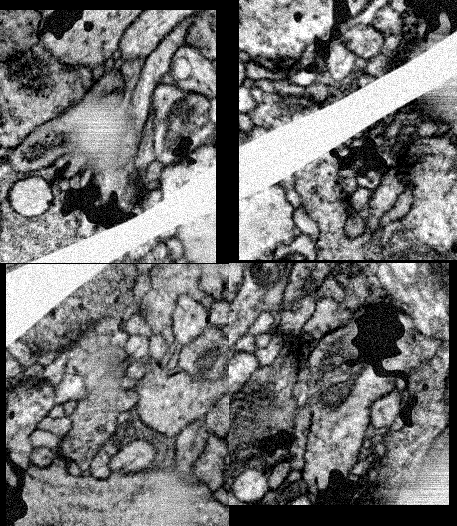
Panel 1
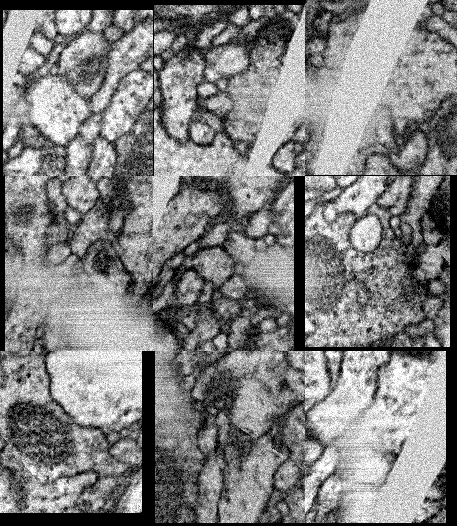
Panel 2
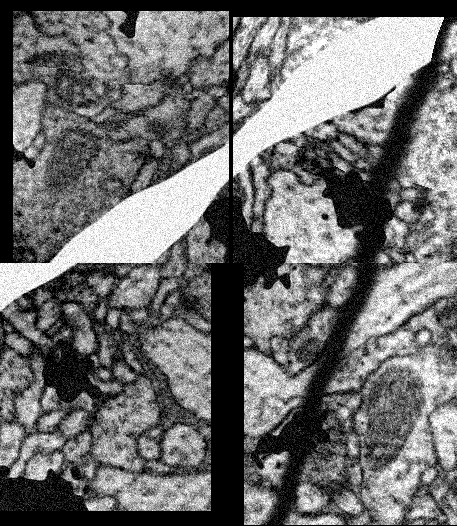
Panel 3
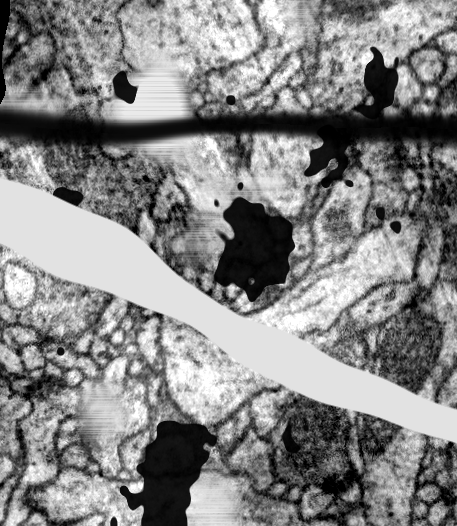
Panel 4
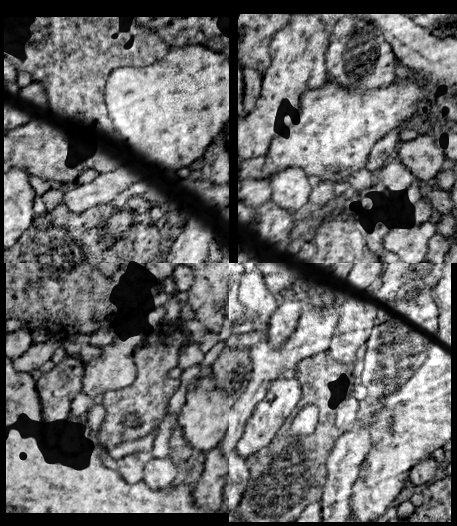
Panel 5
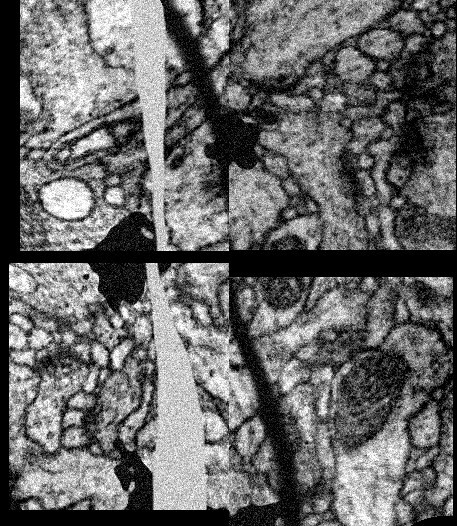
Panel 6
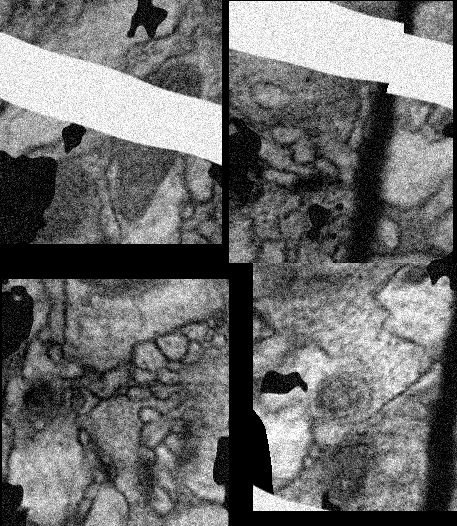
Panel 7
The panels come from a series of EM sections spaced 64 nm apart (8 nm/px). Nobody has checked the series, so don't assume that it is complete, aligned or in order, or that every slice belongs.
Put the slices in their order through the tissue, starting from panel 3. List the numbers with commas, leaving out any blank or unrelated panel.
3, 7, 4, 6, 1, 2, 5

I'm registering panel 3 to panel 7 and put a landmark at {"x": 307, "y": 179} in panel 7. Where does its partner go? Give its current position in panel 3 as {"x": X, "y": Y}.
{"x": 44, "y": 352}

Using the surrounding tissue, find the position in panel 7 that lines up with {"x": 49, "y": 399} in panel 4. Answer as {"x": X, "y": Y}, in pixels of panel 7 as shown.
{"x": 321, "y": 193}

